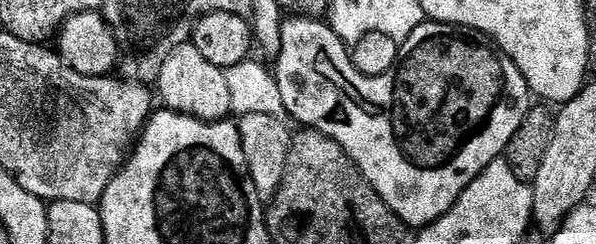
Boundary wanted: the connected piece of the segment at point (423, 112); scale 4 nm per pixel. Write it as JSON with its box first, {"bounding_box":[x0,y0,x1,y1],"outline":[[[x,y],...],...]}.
{"bounding_box":[276,16,532,228],"outline":[[[290,16],[283,21],[282,35],[280,36],[280,52],[276,57],[278,70],[276,77],[283,96],[284,108],[287,109],[291,119],[302,122],[303,127],[318,130],[326,134],[358,166],[358,170],[368,180],[368,184],[381,196],[386,207],[398,217],[404,225],[411,228],[430,226],[440,216],[449,212],[452,204],[456,202],[468,184],[488,168],[488,164],[499,161],[505,155],[506,146],[516,136],[520,124],[524,120],[526,111],[532,102],[530,87],[527,86],[520,68],[516,68],[505,52],[499,50],[493,42],[477,30],[469,30],[467,26],[453,26],[447,22],[427,20],[411,32],[405,42],[398,47],[398,59],[386,73],[380,75],[364,75],[354,67],[351,51],[347,43],[336,36],[336,32],[325,21],[314,16]]]}

